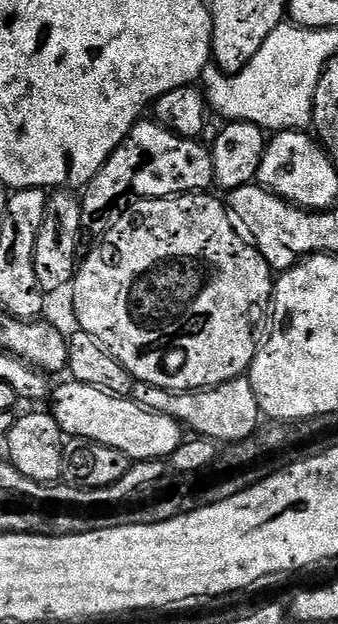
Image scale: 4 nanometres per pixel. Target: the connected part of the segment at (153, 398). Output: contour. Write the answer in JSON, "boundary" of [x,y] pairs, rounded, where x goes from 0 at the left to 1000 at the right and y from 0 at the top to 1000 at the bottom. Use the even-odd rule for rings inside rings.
{"boundary":[[[728,606],[680,609],[636,622],[604,622],[583,628],[500,628],[447,615],[399,614],[391,639],[423,647],[444,660],[503,667],[559,691],[565,686],[577,700],[630,705],[657,715],[734,702],[769,683],[757,625],[746,625],[737,607]]]}

